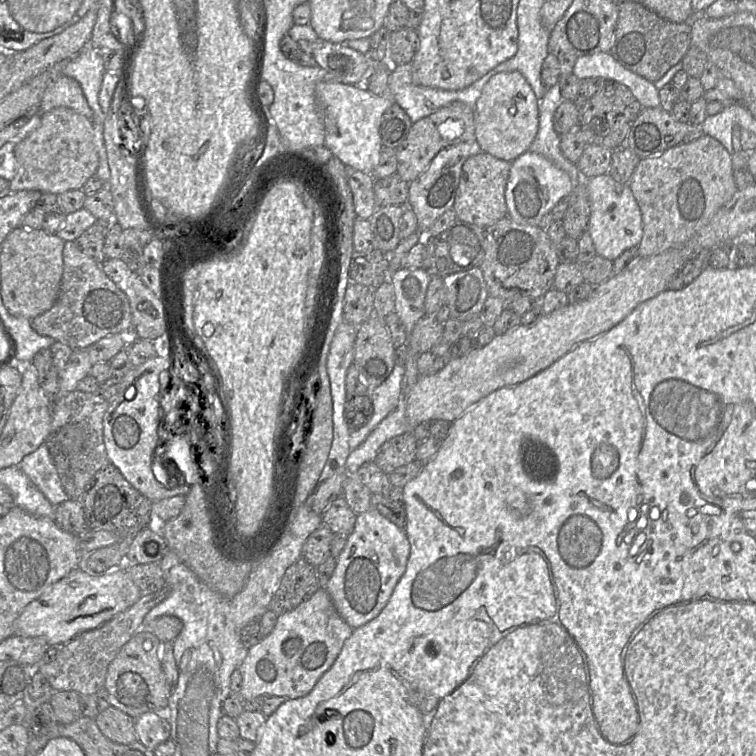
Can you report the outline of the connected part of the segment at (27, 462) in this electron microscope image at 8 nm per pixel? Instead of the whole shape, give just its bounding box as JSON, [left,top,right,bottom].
[18,442,69,506]

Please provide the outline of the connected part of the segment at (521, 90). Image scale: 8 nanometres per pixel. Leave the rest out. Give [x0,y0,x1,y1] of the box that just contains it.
[475,72,539,162]

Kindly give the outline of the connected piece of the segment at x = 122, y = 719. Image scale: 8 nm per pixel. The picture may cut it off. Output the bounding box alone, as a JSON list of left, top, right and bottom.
[95,707,137,745]

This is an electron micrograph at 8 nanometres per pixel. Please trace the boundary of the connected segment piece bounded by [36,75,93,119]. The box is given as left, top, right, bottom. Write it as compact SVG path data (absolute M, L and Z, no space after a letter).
M61 75L48 86L36 114L45 114L58 107L70 108L88 119L93 117L93 111L79 82L65 75Z

